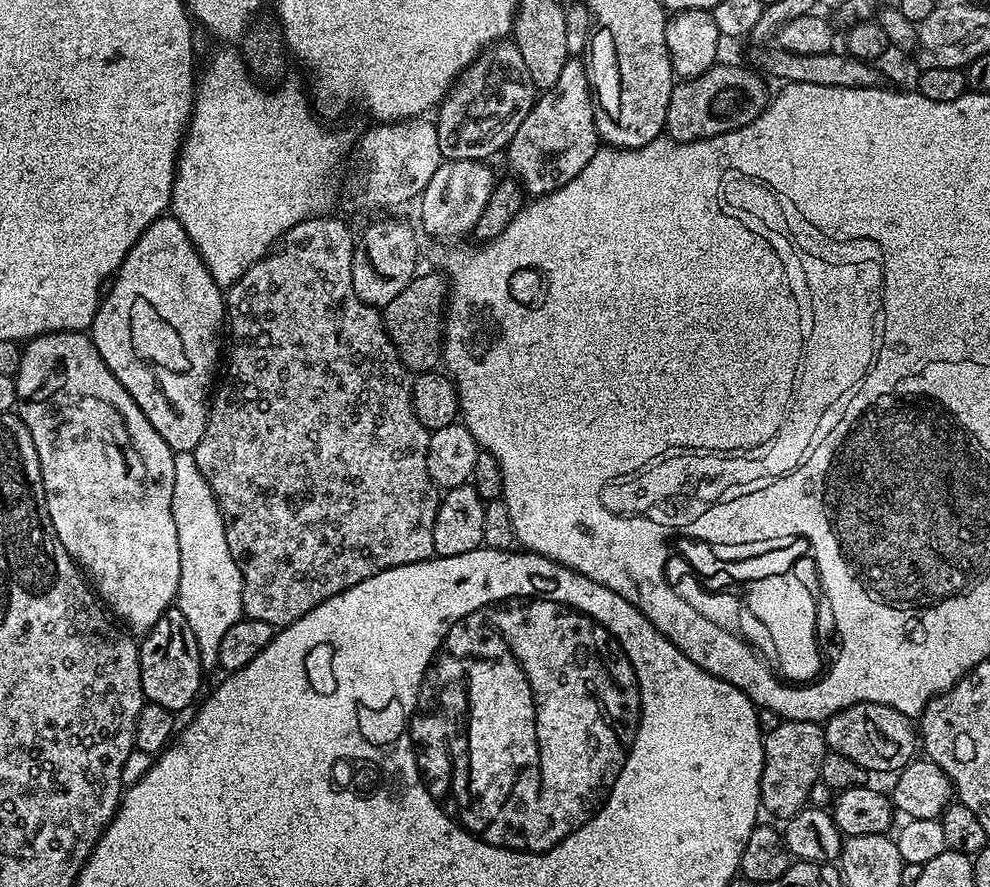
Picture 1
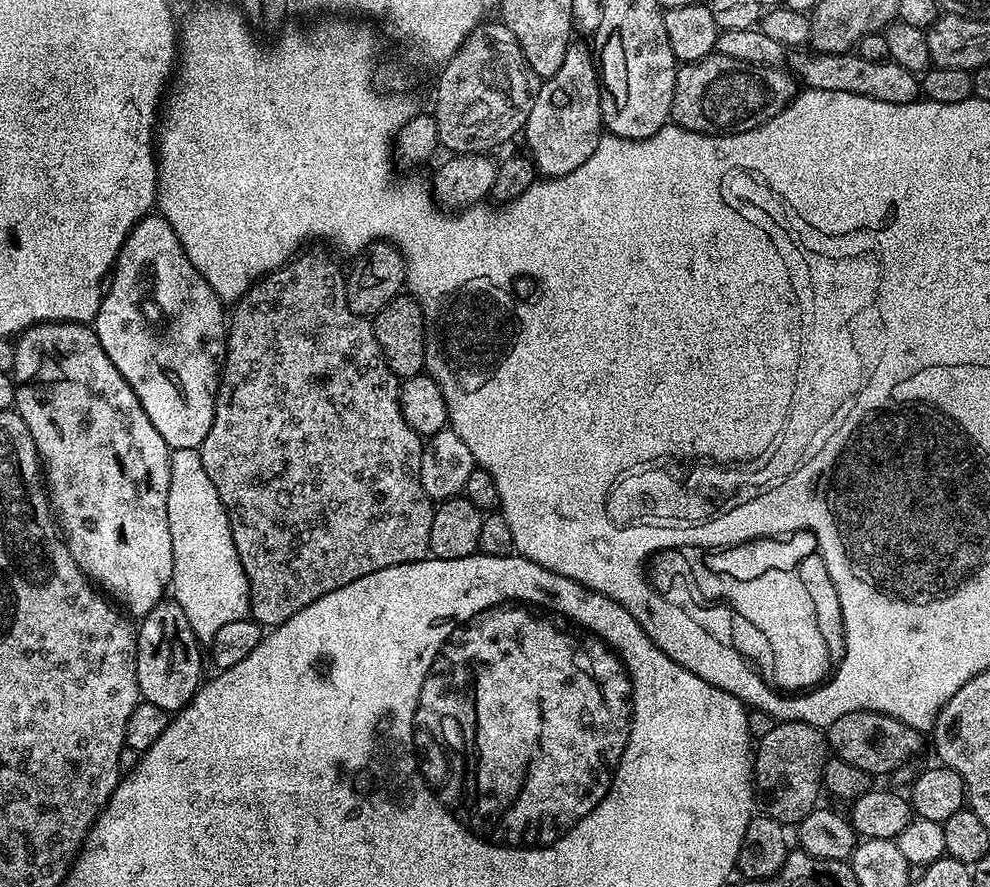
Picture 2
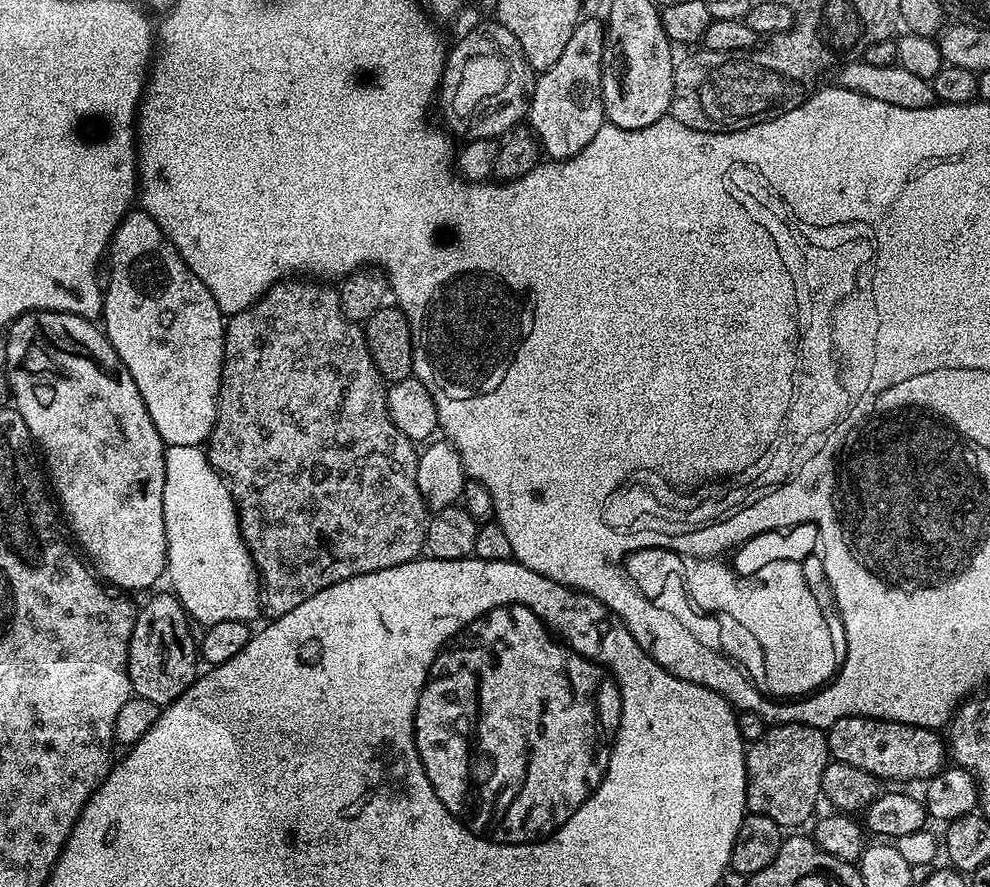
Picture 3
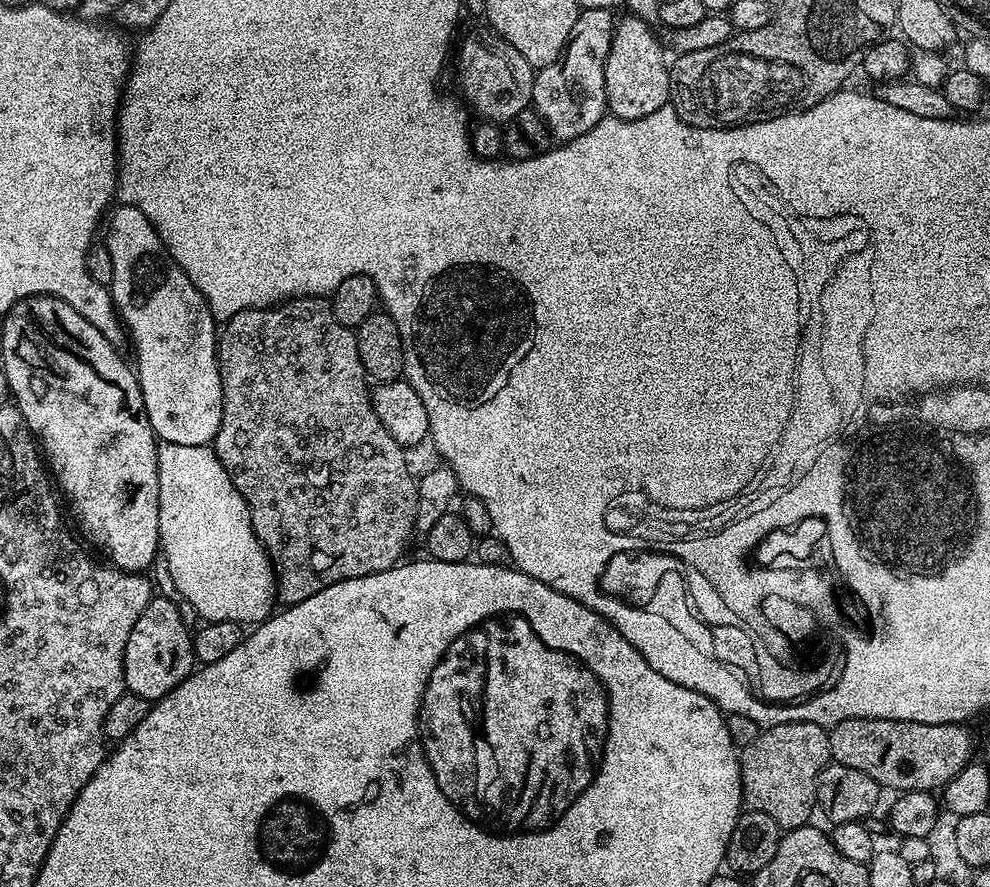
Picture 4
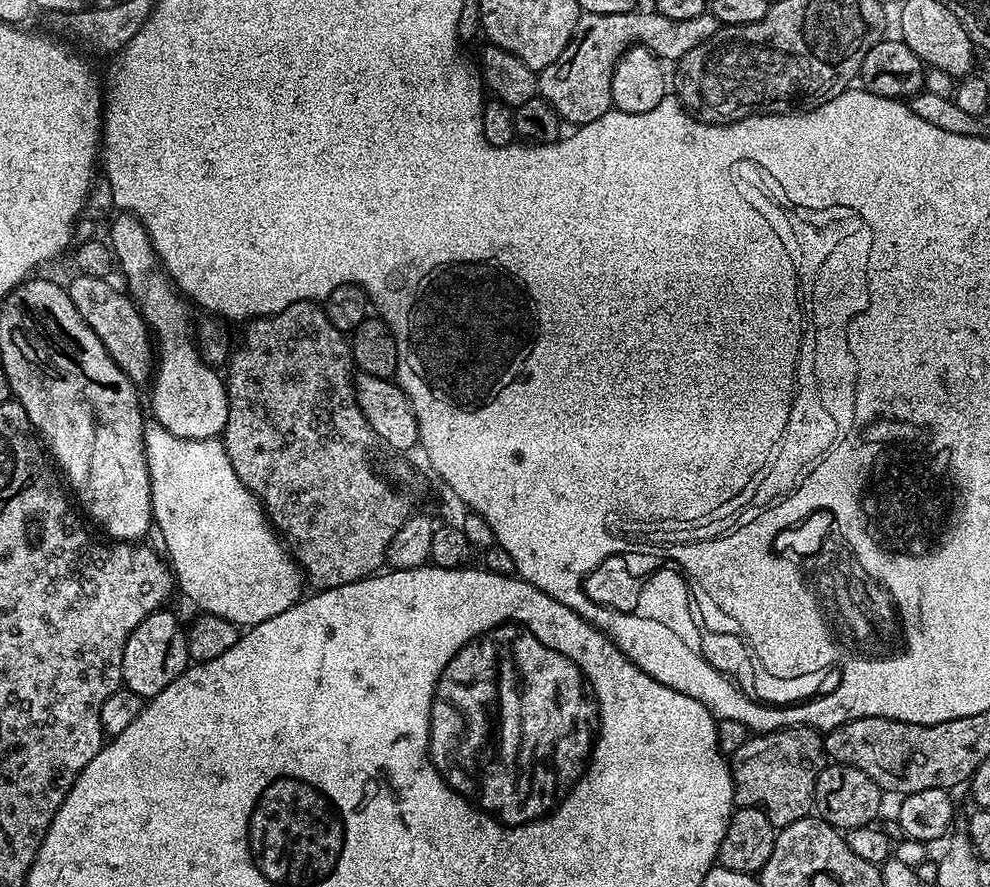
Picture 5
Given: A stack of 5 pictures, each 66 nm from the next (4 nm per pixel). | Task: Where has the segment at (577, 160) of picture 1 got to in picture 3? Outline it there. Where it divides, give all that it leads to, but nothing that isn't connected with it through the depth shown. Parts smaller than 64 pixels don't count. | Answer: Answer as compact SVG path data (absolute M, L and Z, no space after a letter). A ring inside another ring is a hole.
M581 19L574 34L570 34L570 42L566 42L558 62L535 77L526 120L549 161L559 162L577 156L583 148L590 146L590 138L594 138L606 123L600 69L604 30L601 21L599 24L596 20Z

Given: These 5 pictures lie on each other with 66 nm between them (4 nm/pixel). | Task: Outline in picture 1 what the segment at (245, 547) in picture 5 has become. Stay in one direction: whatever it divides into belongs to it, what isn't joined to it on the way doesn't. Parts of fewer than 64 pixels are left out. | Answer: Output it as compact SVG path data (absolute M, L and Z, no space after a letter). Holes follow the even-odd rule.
M177 452L174 455L174 526L178 530L178 554L180 555L180 577L176 591L175 607L190 622L190 630L194 630L194 642L198 642L200 651L200 667L208 670L217 667L218 645L222 642L222 634L234 626L244 616L242 606L242 574L230 554L230 546L226 546L226 530L224 519L220 513L220 502L214 498L206 478L202 478L202 470L198 470L198 462L192 452Z

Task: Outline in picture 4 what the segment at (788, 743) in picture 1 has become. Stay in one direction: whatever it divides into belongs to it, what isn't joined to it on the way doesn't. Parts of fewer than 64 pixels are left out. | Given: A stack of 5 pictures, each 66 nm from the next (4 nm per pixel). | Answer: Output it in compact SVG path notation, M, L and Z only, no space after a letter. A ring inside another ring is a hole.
M790 722L765 727L754 742L740 752L743 807L770 814L782 830L803 828L817 807L818 774L830 762L829 729L814 722Z

